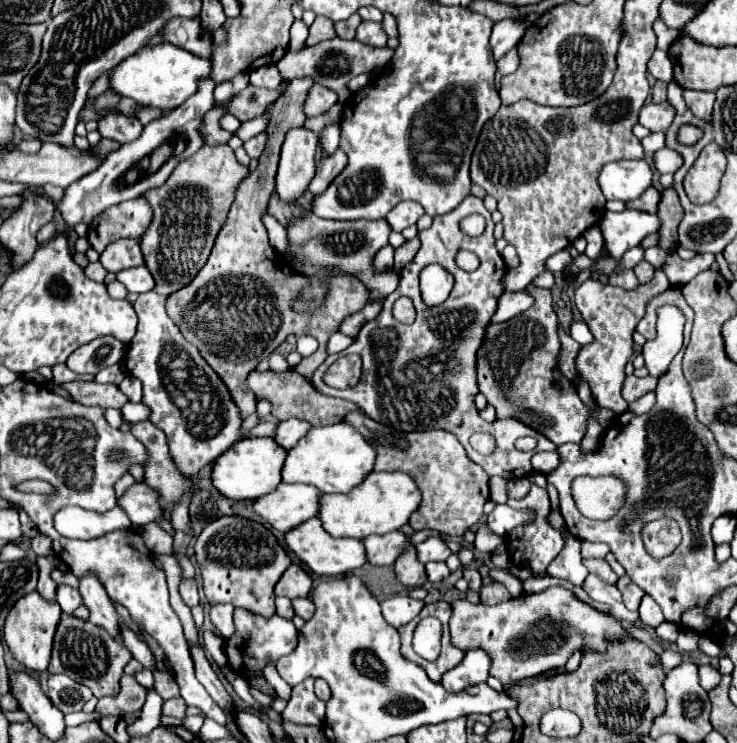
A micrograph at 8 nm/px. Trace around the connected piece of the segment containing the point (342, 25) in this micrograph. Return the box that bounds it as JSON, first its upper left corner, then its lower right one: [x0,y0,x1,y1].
[335,15,361,39]

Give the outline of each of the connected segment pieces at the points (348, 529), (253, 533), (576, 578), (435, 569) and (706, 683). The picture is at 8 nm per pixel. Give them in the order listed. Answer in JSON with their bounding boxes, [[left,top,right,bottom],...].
[[317,471,421,539],[195,517,291,615],[547,537,589,587],[425,563,449,583],[699,665,721,691]]

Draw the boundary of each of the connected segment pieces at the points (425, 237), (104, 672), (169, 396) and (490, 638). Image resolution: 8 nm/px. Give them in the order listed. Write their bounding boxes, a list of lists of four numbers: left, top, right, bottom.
[[313,195,557,479],[49,613,131,699],[125,291,277,479],[451,587,627,687]]

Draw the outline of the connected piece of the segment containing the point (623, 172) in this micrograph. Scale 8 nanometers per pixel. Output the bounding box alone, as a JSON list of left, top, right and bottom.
[597,159,653,201]

